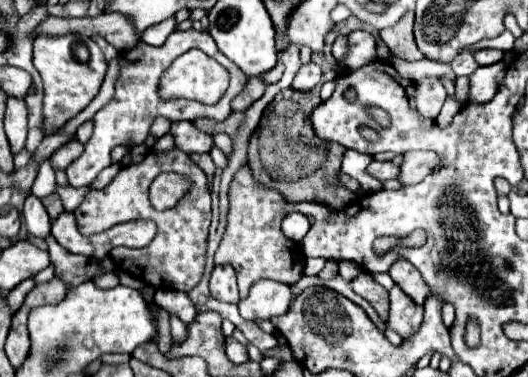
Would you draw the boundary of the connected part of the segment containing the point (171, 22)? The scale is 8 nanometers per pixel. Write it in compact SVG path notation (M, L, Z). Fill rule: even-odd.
M175 18L163 20L161 24L153 24L151 28L147 28L141 34L141 42L151 44L151 46L161 46L165 42L165 38L175 30Z

